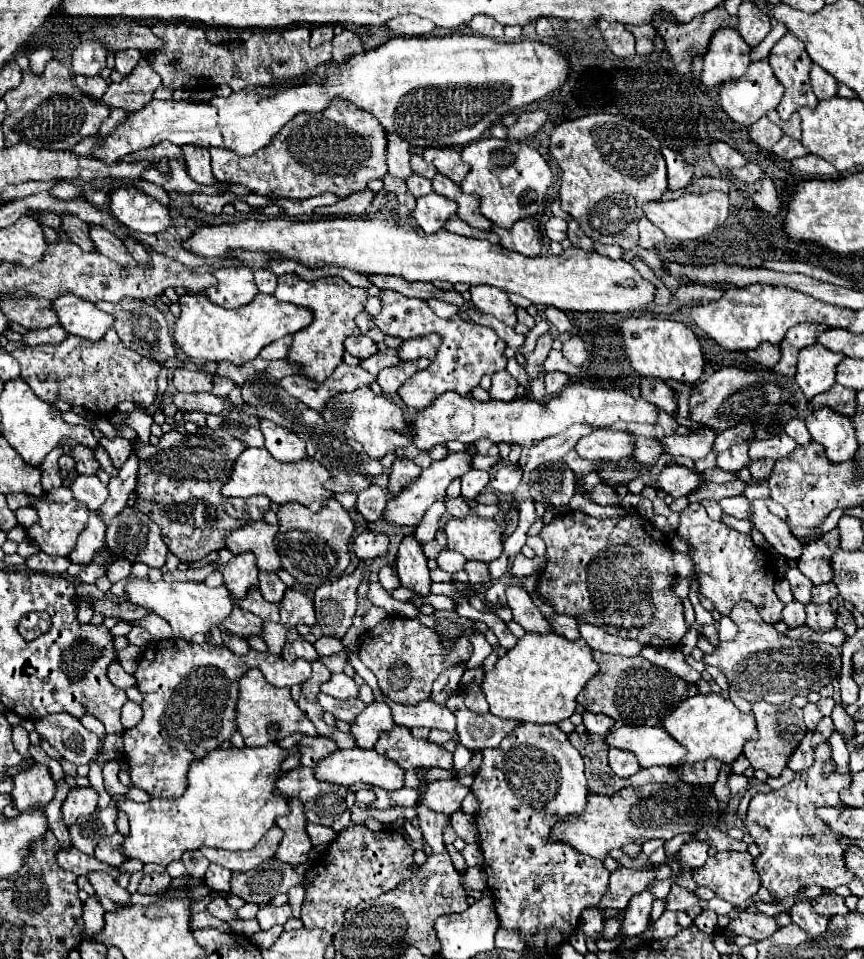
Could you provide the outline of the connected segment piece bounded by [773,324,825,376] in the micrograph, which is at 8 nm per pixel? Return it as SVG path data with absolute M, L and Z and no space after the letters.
M797 324L789 328L785 340L779 344L781 348L781 360L775 364L775 372L783 376L793 376L797 368L797 354L801 348L815 342L817 332L825 332L825 326L817 324Z

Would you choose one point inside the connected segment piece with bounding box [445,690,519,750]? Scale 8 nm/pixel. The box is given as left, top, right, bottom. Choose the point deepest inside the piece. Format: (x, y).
(477, 731)

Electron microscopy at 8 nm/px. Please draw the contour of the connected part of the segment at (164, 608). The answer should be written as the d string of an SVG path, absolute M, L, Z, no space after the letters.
M133 578L125 584L125 596L131 604L143 606L149 612L155 612L165 618L173 628L173 636L183 640L191 640L193 634L207 634L211 628L221 626L221 622L231 614L233 608L225 586L209 588L205 582L177 582L173 586L151 586L147 578Z

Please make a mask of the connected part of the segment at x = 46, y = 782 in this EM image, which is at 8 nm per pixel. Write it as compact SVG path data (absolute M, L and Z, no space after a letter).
M35 764L31 770L21 772L13 778L11 798L19 812L33 808L45 808L55 794L55 782L43 764Z

